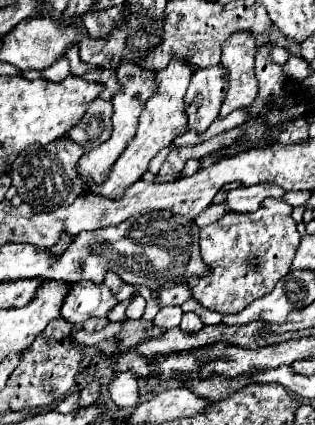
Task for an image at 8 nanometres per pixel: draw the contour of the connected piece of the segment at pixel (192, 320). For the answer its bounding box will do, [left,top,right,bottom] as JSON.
[181,312,203,332]

